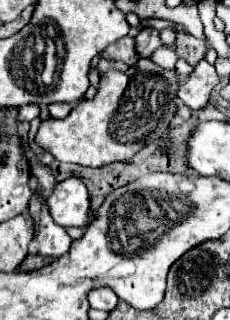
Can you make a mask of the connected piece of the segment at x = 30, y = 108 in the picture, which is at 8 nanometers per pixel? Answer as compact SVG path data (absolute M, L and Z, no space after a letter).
M29 104L19 108L17 121L21 123L23 121L31 121L34 118L37 118L40 114L40 108L38 105Z

